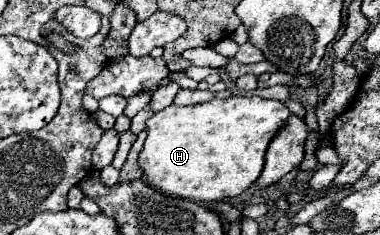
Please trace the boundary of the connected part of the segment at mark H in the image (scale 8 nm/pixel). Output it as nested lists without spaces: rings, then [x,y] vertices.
[[[230,96],[224,100],[212,98],[210,102],[186,108],[172,104],[148,120],[148,138],[138,158],[144,168],[144,180],[164,194],[188,198],[194,202],[214,202],[240,196],[260,176],[266,148],[290,116],[292,114],[284,102],[260,96]]]

